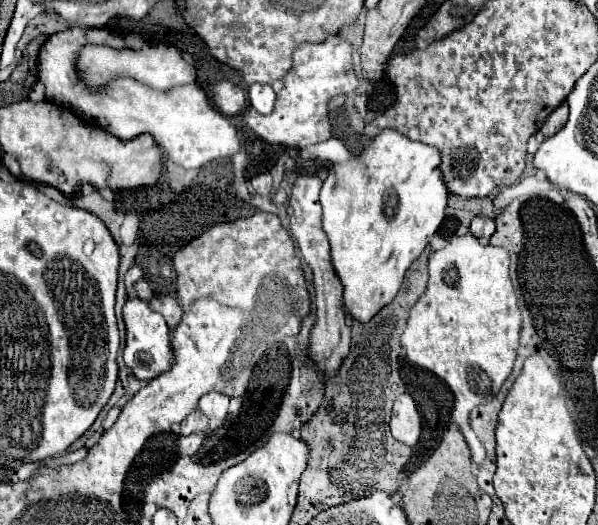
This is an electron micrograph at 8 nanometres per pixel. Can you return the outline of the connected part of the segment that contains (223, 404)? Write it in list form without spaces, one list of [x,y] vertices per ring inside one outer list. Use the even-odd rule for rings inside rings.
[[[212,392],[212,394],[204,394],[200,398],[200,410],[208,416],[208,418],[216,418],[216,420],[224,420],[228,414],[228,396]]]

